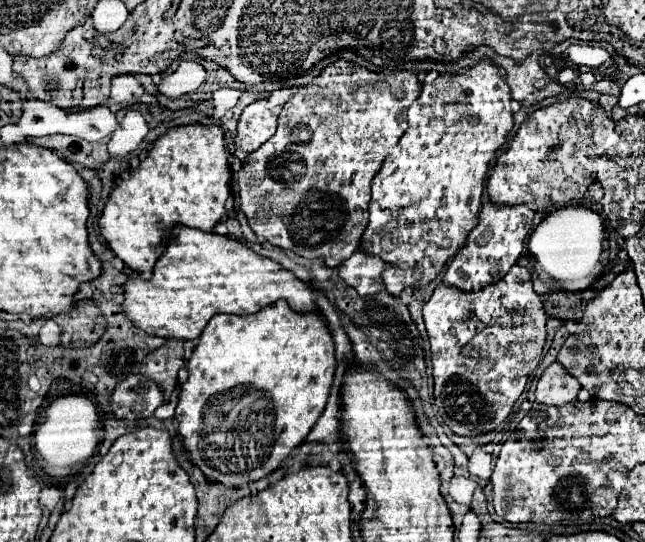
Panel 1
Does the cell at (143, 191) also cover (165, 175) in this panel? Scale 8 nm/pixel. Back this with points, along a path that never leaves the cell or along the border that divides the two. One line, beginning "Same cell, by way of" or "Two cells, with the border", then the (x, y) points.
Same cell, by way of (155, 182)

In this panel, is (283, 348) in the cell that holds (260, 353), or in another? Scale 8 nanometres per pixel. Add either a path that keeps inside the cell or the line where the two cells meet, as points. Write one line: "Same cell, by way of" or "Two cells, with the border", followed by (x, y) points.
Same cell, by way of (272, 346)

